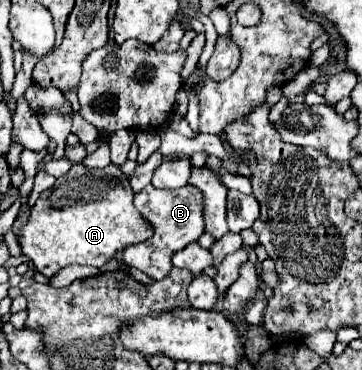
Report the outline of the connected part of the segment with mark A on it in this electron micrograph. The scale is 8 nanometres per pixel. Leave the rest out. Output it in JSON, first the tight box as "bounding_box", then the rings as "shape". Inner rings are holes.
{"bounding_box":[20,163,152,277],"shape":[[[80,163],[56,179],[54,187],[40,193],[28,223],[20,227],[20,249],[34,263],[36,271],[52,277],[66,265],[102,267],[124,247],[152,237],[152,227],[132,205],[128,177],[118,165],[104,169],[84,169]]]}

